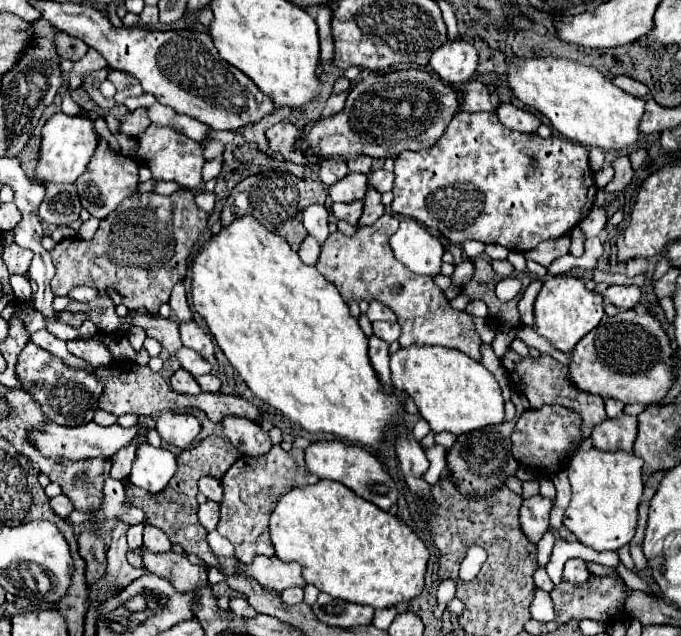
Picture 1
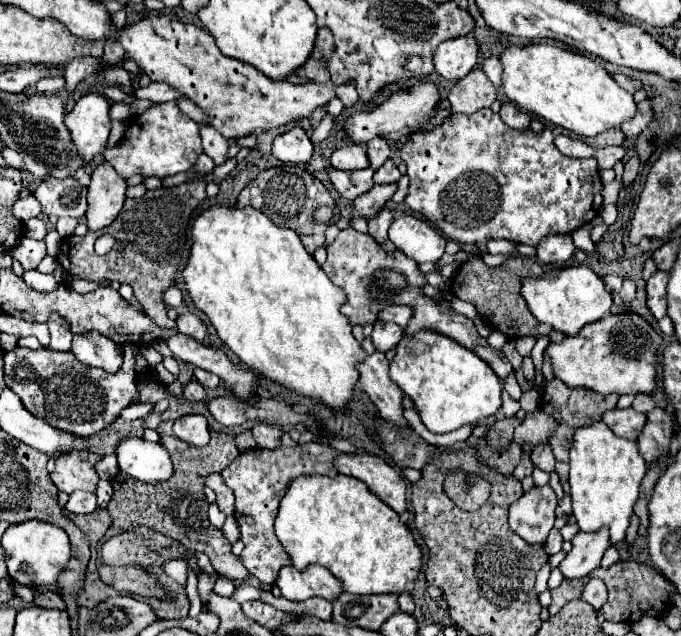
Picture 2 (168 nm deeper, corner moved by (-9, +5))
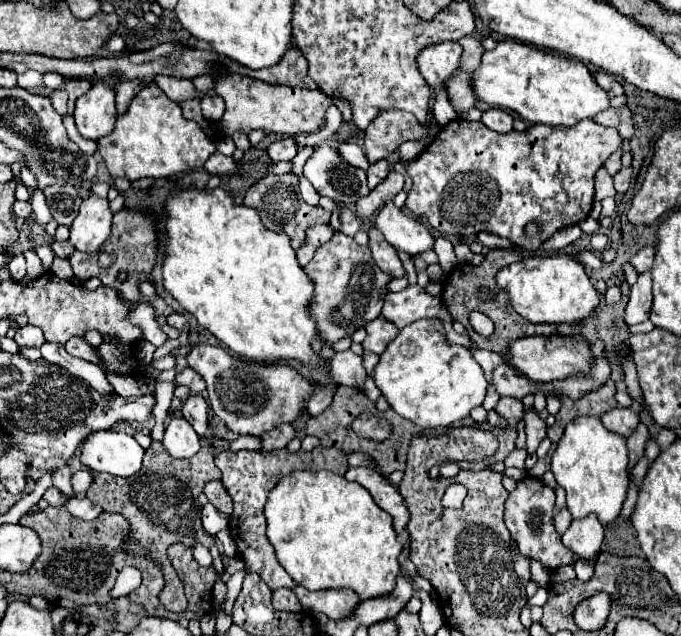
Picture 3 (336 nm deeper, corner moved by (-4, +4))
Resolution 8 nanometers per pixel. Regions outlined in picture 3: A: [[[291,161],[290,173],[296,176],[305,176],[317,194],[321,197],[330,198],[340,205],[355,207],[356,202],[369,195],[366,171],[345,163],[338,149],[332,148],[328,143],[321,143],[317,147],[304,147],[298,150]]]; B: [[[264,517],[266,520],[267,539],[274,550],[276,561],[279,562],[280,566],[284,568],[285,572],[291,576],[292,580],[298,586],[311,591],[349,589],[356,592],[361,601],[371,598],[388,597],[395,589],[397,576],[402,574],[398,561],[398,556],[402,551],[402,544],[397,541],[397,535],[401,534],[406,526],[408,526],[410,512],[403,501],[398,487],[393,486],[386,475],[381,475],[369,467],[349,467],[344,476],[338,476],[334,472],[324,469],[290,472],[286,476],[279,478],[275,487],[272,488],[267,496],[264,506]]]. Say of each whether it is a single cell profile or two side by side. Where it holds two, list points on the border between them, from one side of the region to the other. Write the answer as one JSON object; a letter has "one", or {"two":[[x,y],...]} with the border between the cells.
{"A":{"two":[[314,148],[304,161],[302,174]]},"B":{"two":[[343,476],[358,482],[364,487],[372,499],[390,516],[392,529],[397,534]]}}

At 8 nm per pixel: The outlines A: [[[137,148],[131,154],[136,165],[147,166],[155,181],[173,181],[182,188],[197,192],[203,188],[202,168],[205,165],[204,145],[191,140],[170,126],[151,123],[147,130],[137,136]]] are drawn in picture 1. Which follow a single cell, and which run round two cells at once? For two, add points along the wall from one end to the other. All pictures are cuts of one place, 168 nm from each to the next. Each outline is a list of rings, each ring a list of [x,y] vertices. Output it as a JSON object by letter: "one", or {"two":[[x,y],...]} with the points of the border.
{"A":"one"}

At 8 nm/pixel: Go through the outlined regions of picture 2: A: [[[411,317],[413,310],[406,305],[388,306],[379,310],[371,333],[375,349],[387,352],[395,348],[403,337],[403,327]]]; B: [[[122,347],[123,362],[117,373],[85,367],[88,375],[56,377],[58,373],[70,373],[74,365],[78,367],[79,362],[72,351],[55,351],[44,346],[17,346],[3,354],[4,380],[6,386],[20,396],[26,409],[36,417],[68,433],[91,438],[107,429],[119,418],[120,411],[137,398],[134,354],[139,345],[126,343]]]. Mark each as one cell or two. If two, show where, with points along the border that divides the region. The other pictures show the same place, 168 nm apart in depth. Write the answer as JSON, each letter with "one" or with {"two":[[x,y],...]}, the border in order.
{"A":{"two":[[377,320],[395,322],[402,327]]},"B":"one"}

